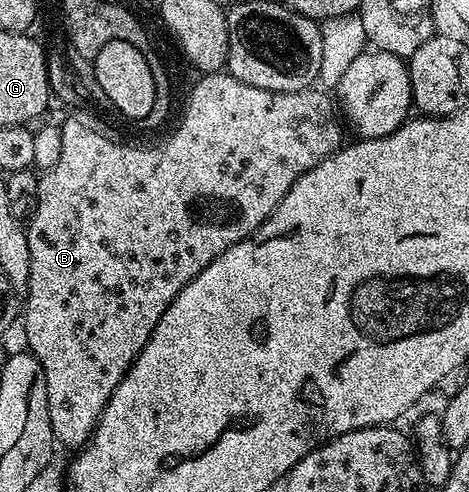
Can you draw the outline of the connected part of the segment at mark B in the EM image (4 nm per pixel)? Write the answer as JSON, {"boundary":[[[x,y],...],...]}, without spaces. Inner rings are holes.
{"boundary":[[[208,72],[200,76],[200,79],[196,82],[196,87],[189,92],[188,103],[184,106],[184,119],[181,120],[180,127],[178,127],[161,146],[123,146],[122,143],[115,142],[114,139],[107,138],[106,135],[99,134],[96,130],[91,130],[80,118],[68,118],[65,122],[62,122],[60,126],[60,131],[62,132],[62,152],[58,155],[58,164],[54,164],[54,168],[45,170],[39,175],[40,183],[38,184],[38,192],[36,193],[36,207],[32,209],[31,215],[26,222],[28,243],[30,244],[30,276],[28,277],[28,288],[26,291],[26,297],[28,297],[28,299],[25,300],[24,306],[22,302],[24,338],[28,341],[27,349],[36,357],[38,364],[42,364],[42,372],[46,376],[46,404],[50,412],[50,428],[52,429],[53,439],[55,439],[59,445],[61,442],[64,446],[76,446],[75,448],[80,448],[92,437],[93,432],[96,431],[96,425],[100,423],[102,412],[114,392],[114,388],[118,388],[118,384],[126,376],[128,369],[132,367],[133,360],[140,355],[142,348],[150,340],[150,336],[154,332],[154,328],[158,324],[162,312],[166,312],[166,308],[174,300],[174,296],[178,296],[178,292],[182,292],[182,288],[186,288],[186,284],[190,284],[190,280],[194,280],[194,276],[198,276],[198,272],[202,272],[202,268],[206,268],[218,255],[226,252],[226,248],[238,244],[244,238],[251,238],[252,233],[272,215],[274,208],[278,208],[282,196],[286,196],[286,192],[290,190],[292,185],[294,185],[307,170],[314,168],[323,158],[328,158],[335,150],[340,149],[342,139],[340,139],[339,121],[341,122],[341,119],[338,117],[337,107],[334,105],[333,99],[329,97],[323,89],[309,88],[299,90],[298,92],[270,92],[266,88],[254,88],[227,72]]]}

